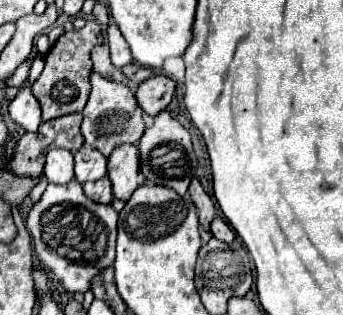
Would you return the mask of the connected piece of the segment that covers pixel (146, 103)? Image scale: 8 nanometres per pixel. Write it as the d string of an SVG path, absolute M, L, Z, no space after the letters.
M156 74L138 86L136 92L138 106L150 116L156 116L170 104L174 90L176 90L176 82L172 78L164 74Z

